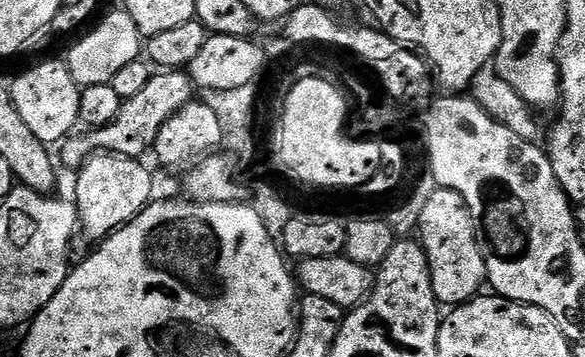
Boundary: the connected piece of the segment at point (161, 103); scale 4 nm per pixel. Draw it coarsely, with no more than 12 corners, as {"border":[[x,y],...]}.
{"border":[[156,73],[123,100],[109,125],[61,144],[64,165],[82,168],[112,151],[142,160],[161,125],[192,102],[191,77]]}

